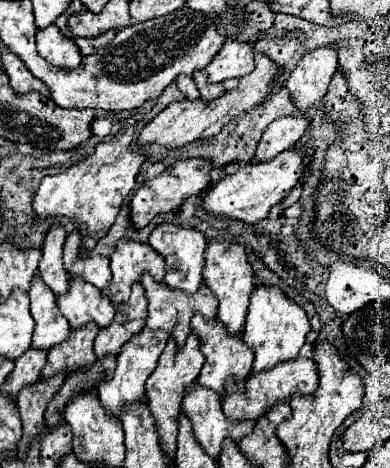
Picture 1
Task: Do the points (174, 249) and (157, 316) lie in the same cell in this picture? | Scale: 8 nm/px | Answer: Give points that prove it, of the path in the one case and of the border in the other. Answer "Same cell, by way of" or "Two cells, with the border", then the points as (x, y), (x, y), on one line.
Two cells, with the border (164, 283), (173, 291), (185, 292), (185, 295), (195, 295), (199, 291), (200, 286), (203, 285)

